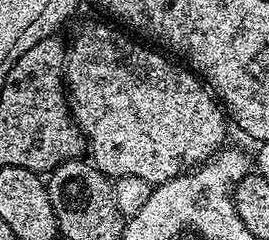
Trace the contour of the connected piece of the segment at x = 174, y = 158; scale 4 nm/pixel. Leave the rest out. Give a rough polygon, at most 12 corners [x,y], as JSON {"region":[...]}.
{"region":[[112,24],[68,38],[91,164],[156,187],[226,144],[196,73]]}

